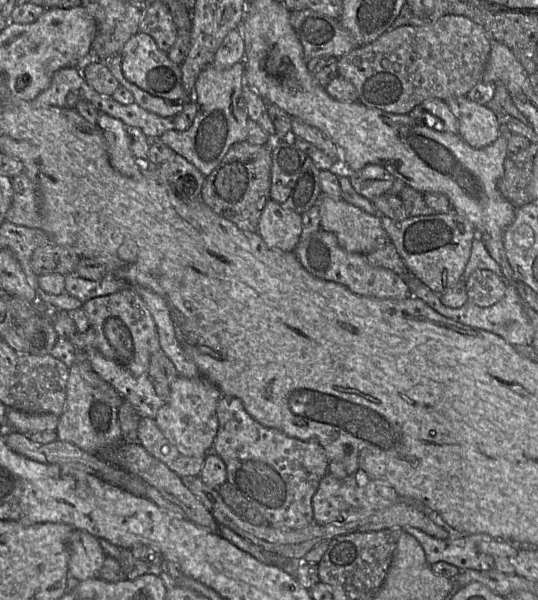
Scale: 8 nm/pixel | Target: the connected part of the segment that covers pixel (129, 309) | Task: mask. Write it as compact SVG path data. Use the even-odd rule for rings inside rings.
M132 286L95 297L82 303L90 327L95 333L94 347L107 359L113 360L134 375L148 374L151 356L162 350L155 322L140 295Z

